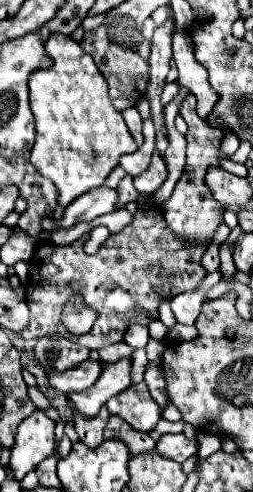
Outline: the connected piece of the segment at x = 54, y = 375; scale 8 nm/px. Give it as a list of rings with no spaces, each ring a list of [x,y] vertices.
[[[86,360],[80,366],[64,370],[64,372],[50,368],[46,376],[48,376],[48,384],[54,390],[62,394],[70,394],[70,392],[82,392],[90,388],[98,380],[98,374],[100,374],[100,362]]]

